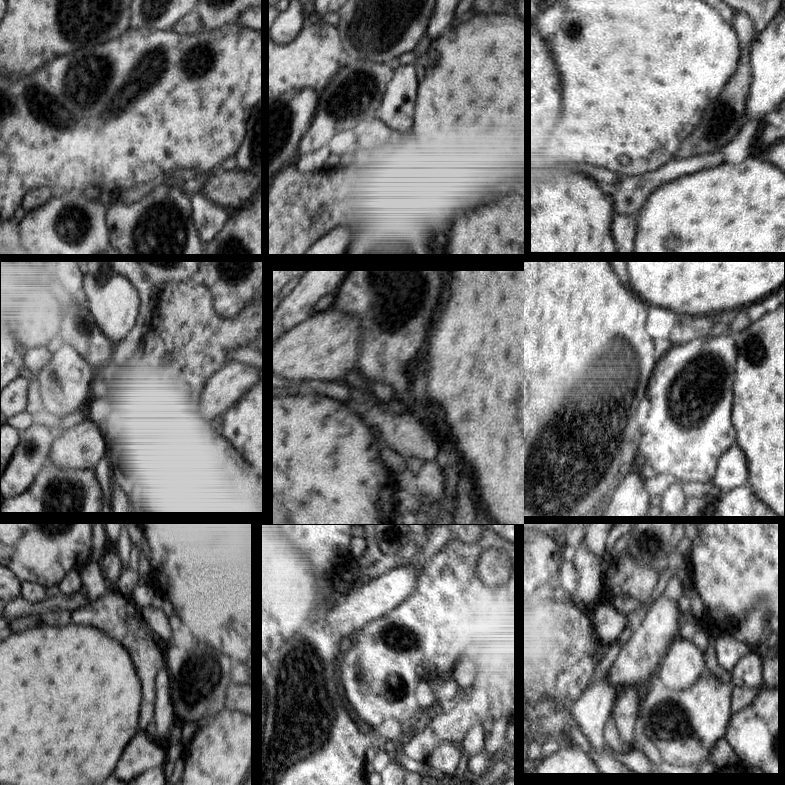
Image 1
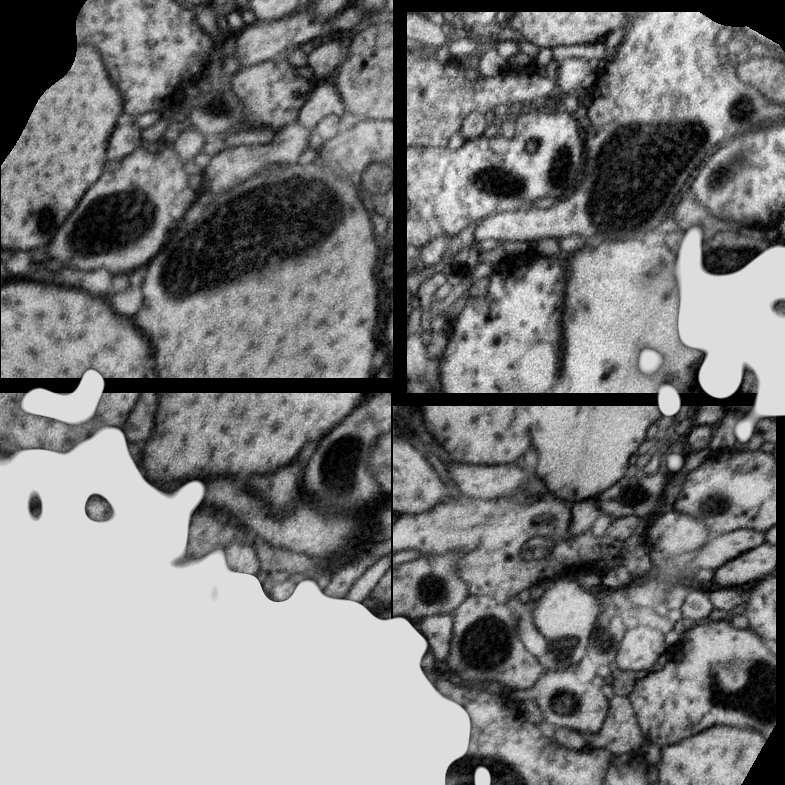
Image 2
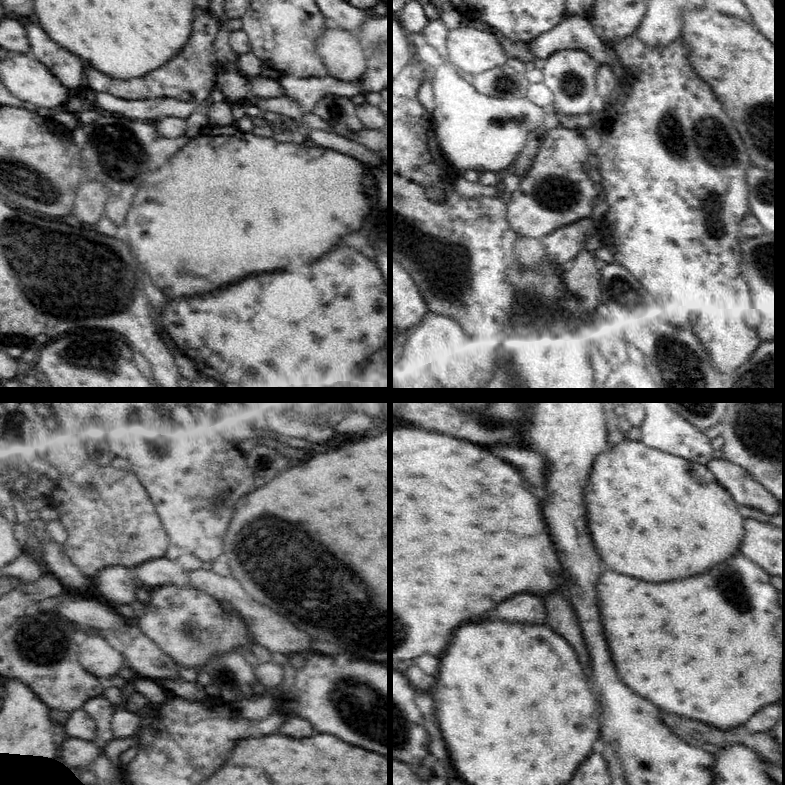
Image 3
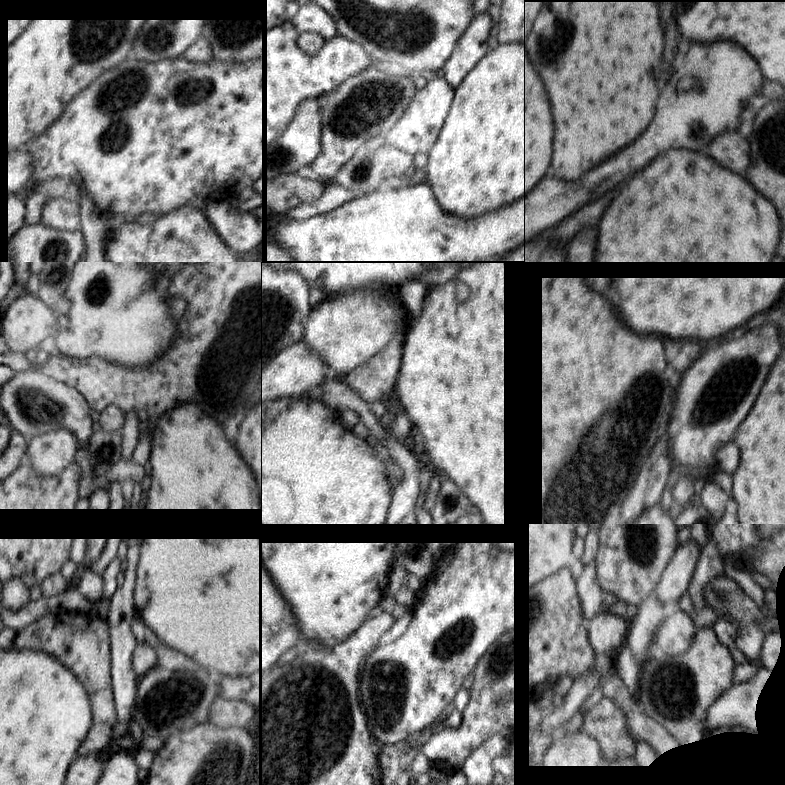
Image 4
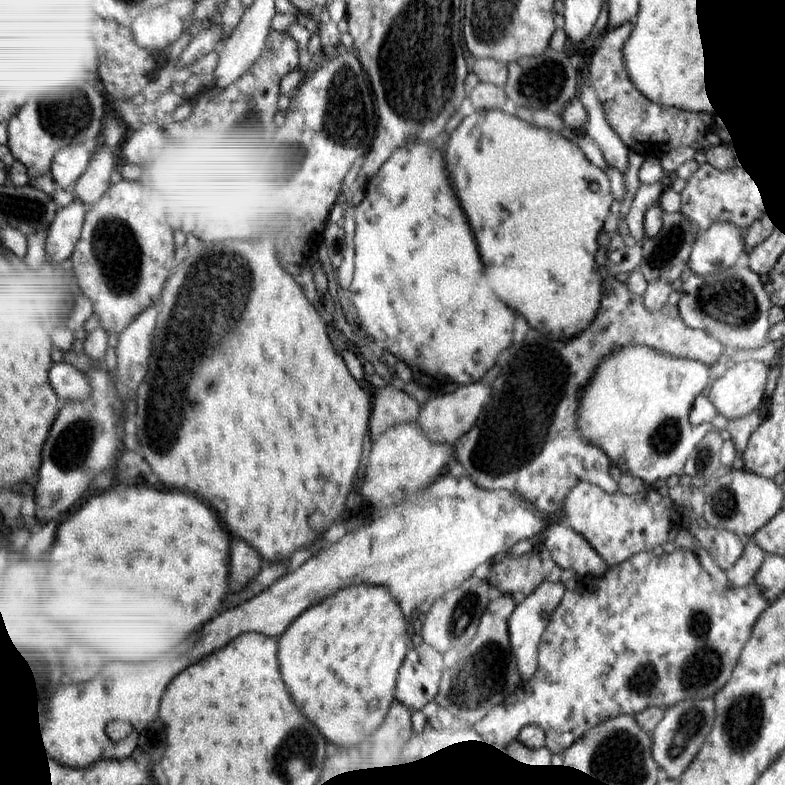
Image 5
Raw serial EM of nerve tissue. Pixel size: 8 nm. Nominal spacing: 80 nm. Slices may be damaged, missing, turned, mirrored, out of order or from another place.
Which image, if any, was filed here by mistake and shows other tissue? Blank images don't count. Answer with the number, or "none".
none

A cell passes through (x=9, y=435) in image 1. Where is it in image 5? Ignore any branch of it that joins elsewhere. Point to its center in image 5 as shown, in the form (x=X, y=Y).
(x=759, y=257)

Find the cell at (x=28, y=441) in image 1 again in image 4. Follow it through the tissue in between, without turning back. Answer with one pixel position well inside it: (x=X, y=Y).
(x=8, y=464)

